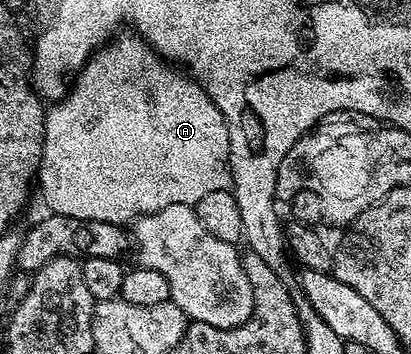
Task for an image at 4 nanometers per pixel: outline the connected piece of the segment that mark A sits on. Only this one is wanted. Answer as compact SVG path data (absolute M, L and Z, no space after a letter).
M117 36L101 45L76 74L71 82L70 91L65 93L62 100L55 102L45 112L38 189L40 185L40 193L44 196L44 201L49 205L49 210L52 213L66 215L74 219L114 223L124 227L135 222L138 217L145 217L148 213L157 213L171 205L191 205L194 207L198 203L198 199L202 199L202 195L210 195L210 191L222 191L232 187L232 172L228 166L228 128L226 127L226 119L222 119L222 111L218 111L218 107L208 98L199 83L185 75L179 68L173 67L160 54L155 53L143 37L131 36Z

